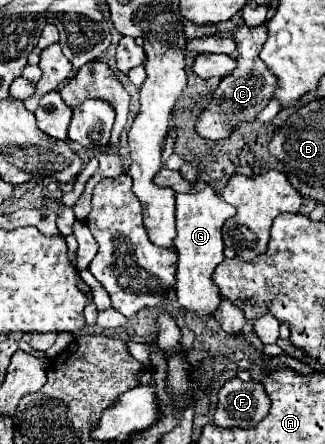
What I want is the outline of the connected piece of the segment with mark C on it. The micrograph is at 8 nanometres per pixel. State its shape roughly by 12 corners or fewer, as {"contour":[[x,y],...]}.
{"contour":[[266,27],[236,31],[236,69],[196,123],[226,139],[272,99],[276,79],[260,59]]}

